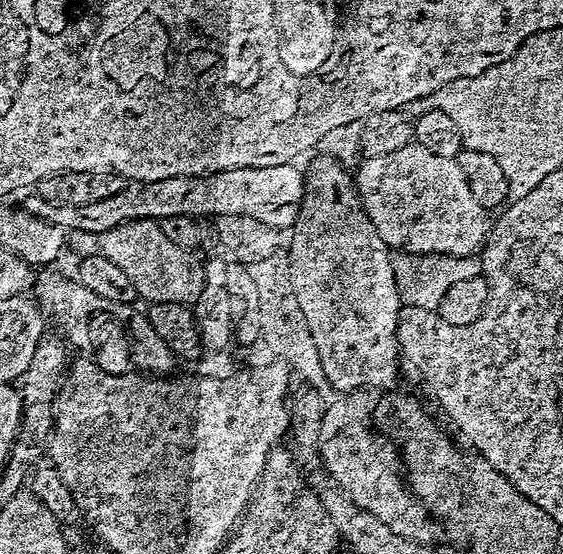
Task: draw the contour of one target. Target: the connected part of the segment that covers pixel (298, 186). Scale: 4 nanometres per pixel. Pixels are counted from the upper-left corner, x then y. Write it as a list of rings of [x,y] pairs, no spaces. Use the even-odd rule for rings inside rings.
[[[279,162],[270,168],[230,168],[202,176],[174,176],[170,180],[128,182],[122,192],[114,192],[114,196],[106,196],[106,200],[77,206],[55,206],[42,200],[39,193],[32,192],[22,202],[22,209],[27,214],[61,226],[65,232],[77,230],[80,234],[93,236],[110,232],[110,228],[118,228],[127,222],[159,222],[166,216],[190,216],[197,220],[249,218],[258,220],[258,224],[266,224],[273,230],[284,232],[296,225],[300,201],[304,198],[304,174],[298,167],[299,165],[291,162]]]

